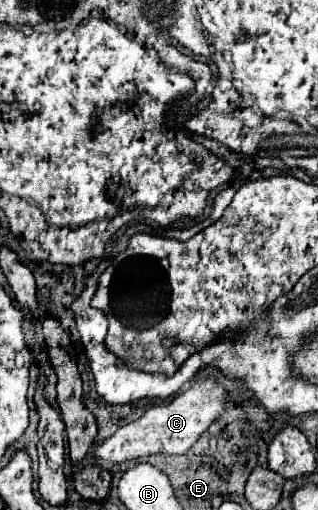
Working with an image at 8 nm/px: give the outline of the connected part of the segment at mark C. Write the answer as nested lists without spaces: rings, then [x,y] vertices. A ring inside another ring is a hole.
[[[207,375],[205,381],[195,381],[187,391],[179,393],[165,405],[151,407],[145,415],[107,437],[97,449],[95,457],[111,463],[123,463],[137,457],[147,457],[153,453],[185,453],[197,441],[197,437],[215,421],[227,407],[227,395],[213,375]]]

